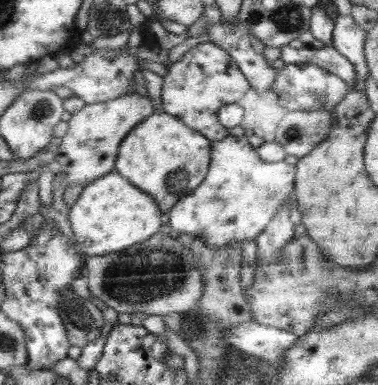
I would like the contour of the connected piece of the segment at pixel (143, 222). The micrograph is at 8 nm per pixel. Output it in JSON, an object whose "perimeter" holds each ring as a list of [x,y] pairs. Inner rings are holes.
{"perimeter":[[[115,170],[87,185],[78,203],[71,207],[69,219],[79,248],[90,258],[119,253],[155,237],[163,228],[163,213],[153,195]]]}

